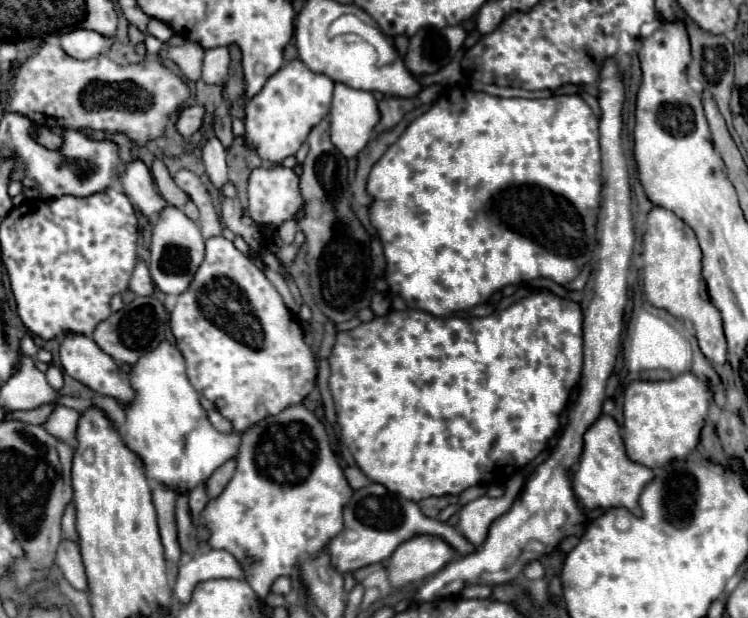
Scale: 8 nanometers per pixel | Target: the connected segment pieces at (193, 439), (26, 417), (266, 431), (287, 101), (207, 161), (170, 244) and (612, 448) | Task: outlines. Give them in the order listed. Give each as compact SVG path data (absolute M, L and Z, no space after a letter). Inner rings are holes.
M161 342L157 350L139 358L129 378L137 398L125 408L127 420L123 432L127 446L143 460L149 480L189 494L225 460L235 458L239 452L239 434L223 434L211 426L207 412L199 404L197 390L185 374L185 360L175 346Z
M43 404L43 406L35 408L35 410L9 414L7 418L17 418L17 420L23 420L23 422L29 422L29 424L41 424L41 422L45 422L45 418L51 414L51 410L53 410L53 404Z
M289 406L277 416L269 416L241 434L241 452L237 454L237 470L221 496L213 498L203 510L203 522L211 530L209 546L223 548L247 564L247 582L259 600L265 600L271 584L279 576L291 576L301 554L315 556L343 528L343 506L351 498L351 488L331 450L323 422L307 408ZM277 436L285 436L285 446L275 446Z
M293 60L293 62L287 62L277 74L273 74L267 84L263 86L263 90L253 96L247 106L245 106L245 140L251 148L255 148L255 152L261 156L261 158L267 158L271 162L279 162L287 156L293 156L299 146L305 142L309 130L319 124L329 112L327 112L327 104L331 104L331 94L333 94L333 86L335 82L331 78L327 78L325 74L315 74L311 72L301 60Z
M211 138L203 148L201 148L201 158L203 158L203 166L205 166L205 174L209 176L211 184L215 186L215 190L223 190L223 186L229 182L227 178L227 162L225 162L225 148L221 146L221 142L217 138Z
M167 206L159 218L153 224L153 236L151 236L151 260L149 260L149 272L153 278L153 284L163 294L183 294L187 286L191 284L191 278L195 276L195 270L201 266L205 256L205 242L201 238L199 228L175 206Z
M601 414L585 432L583 436L583 450L579 458L579 468L571 476L573 492L579 498L579 502L593 510L593 508L627 508L631 514L641 516L639 510L639 494L643 486L653 478L653 472L637 462L631 462L625 456L625 446L619 436L617 422Z

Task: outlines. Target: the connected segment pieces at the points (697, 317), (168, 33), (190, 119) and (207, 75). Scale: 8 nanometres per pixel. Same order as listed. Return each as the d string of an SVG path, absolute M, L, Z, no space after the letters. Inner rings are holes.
M653 206L647 214L647 230L643 234L643 288L647 300L665 308L679 320L689 320L697 332L697 342L709 362L725 364L727 342L723 334L723 318L709 296L703 296L701 280L701 248L691 228L671 210Z
M155 18L149 22L149 28L147 28L147 30L149 30L151 36L159 38L161 42L167 42L167 40L171 40L171 38L175 36L175 32L173 32L165 22L159 22L159 20L155 20Z
M195 104L195 106L187 106L181 110L179 114L179 120L177 120L177 132L185 138L193 136L201 124L203 124L203 116L205 116L205 108L201 104Z
M228 47L209 48L205 52L201 78L207 84L221 84L228 77L230 52Z

